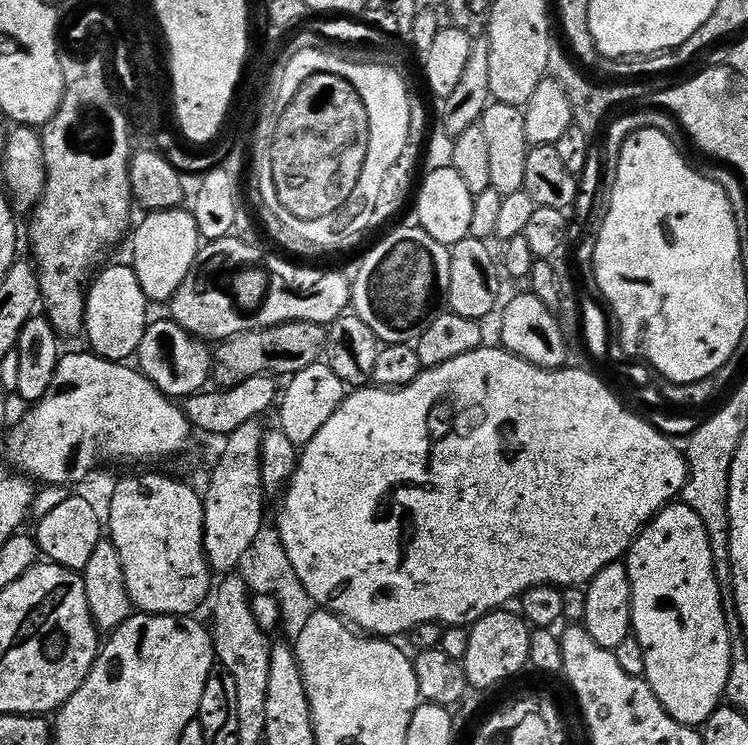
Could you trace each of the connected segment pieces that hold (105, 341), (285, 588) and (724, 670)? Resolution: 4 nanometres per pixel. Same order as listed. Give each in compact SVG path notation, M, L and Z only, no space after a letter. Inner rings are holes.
M124 263L107 268L105 267L93 279L87 291L88 305L84 311L84 332L92 343L90 348L95 355L103 360L128 362L131 361L131 356L133 359L139 353L142 334L146 334L148 329L150 301L131 266Z
M265 526L258 532L258 537L254 538L253 545L246 550L238 572L247 582L249 591L260 596L275 596L277 598L281 617L284 616L287 626L288 637L295 640L309 622L316 607L305 587L294 574L293 567L290 566L290 558L287 557L285 547L282 546L280 533L275 527Z
M682 502L669 504L641 530L628 550L626 563L632 583L632 632L642 642L642 654L646 654L643 679L675 720L699 729L721 707L732 661L730 630L726 630L710 538L702 518Z

